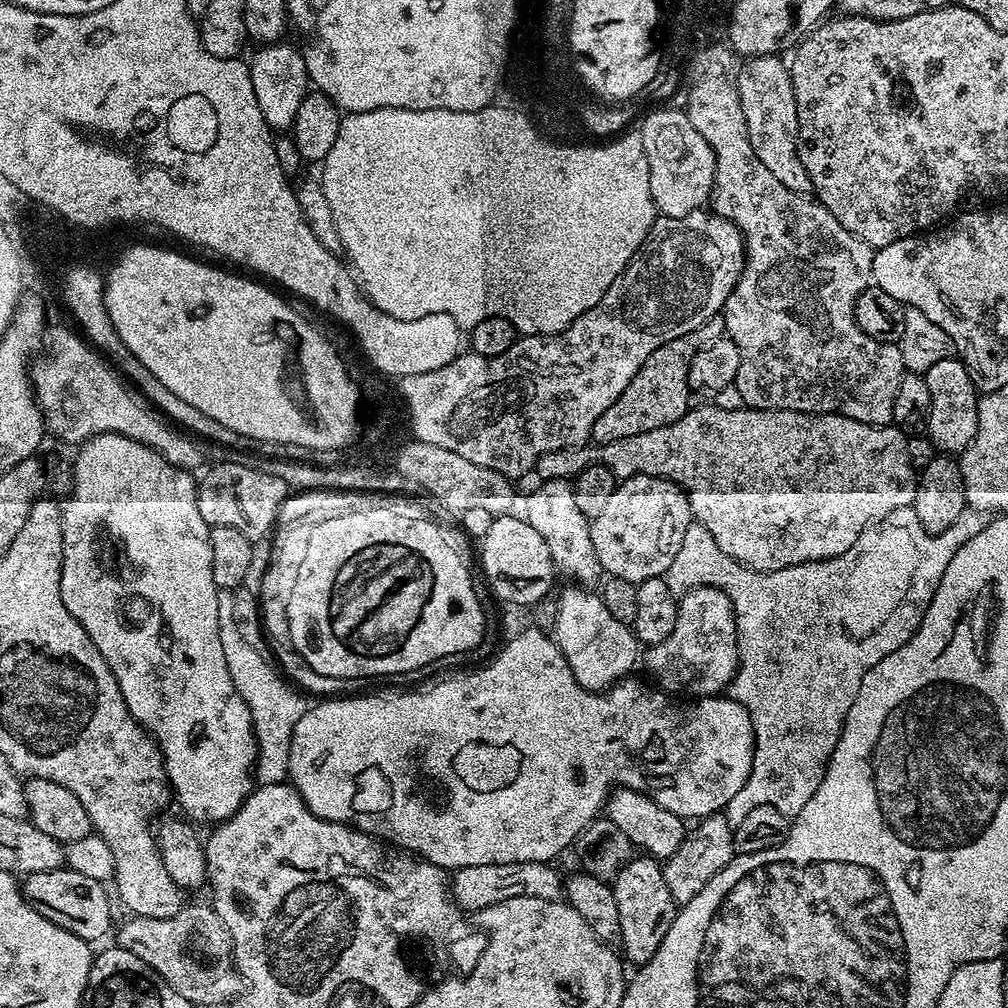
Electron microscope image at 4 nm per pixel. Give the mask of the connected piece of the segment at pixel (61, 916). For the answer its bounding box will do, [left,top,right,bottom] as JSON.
[22,866,112,941]

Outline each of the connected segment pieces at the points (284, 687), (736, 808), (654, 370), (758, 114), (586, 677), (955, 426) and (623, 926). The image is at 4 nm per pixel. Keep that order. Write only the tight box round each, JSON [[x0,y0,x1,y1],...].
[[218,590,305,784],[728,507,989,825],[592,319,725,445],[736,55,812,194],[554,586,638,693],[923,358,978,454],[611,854,678,966]]

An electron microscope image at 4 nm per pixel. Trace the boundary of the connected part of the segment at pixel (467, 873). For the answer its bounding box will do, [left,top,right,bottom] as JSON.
[450,862,562,914]

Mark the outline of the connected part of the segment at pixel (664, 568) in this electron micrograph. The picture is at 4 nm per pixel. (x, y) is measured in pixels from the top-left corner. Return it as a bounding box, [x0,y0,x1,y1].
[590,472,693,585]

